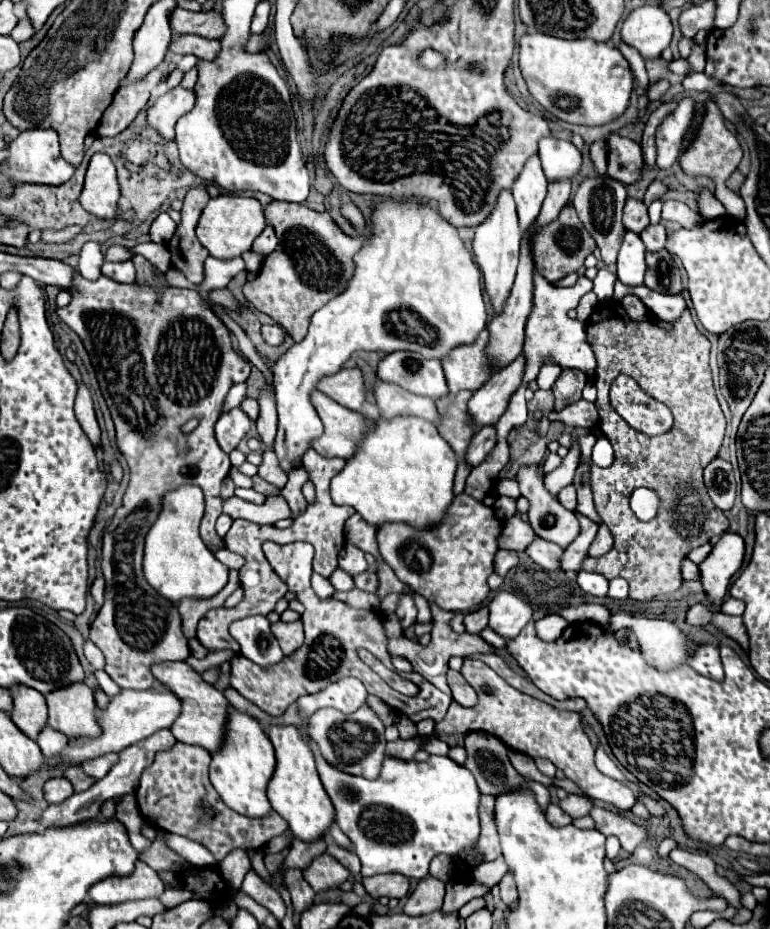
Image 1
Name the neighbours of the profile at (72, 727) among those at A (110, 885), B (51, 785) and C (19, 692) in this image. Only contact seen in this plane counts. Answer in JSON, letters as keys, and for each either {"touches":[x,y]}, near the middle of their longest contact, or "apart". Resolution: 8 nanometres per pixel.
{"A":"apart","B":"apart","C":{"touches":[47,709]}}

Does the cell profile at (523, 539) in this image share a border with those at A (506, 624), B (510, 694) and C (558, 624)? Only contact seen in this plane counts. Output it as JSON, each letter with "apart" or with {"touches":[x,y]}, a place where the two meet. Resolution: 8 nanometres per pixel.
{"A":"apart","B":"apart","C":"apart"}

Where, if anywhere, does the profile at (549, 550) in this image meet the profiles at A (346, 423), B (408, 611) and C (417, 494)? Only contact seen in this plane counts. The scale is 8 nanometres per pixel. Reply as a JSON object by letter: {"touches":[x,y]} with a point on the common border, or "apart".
{"A":"apart","B":"apart","C":"apart"}

